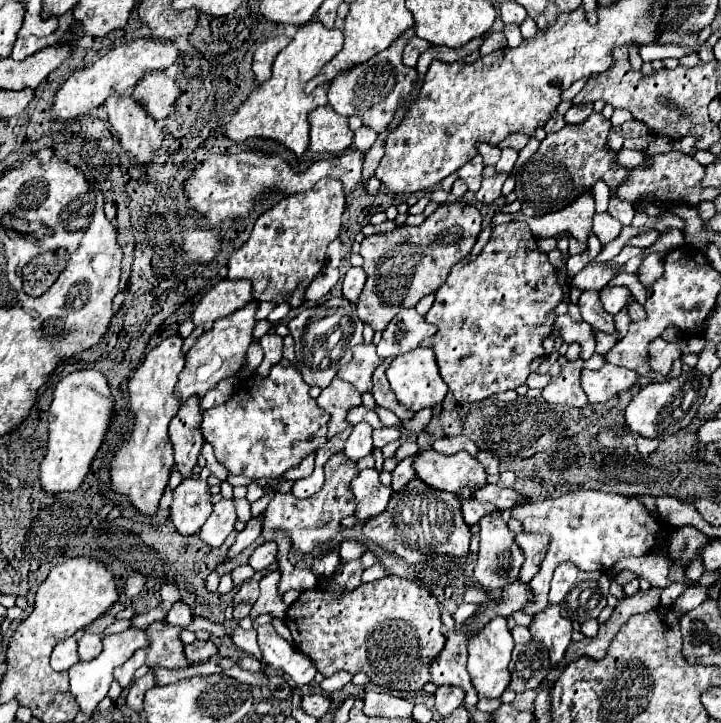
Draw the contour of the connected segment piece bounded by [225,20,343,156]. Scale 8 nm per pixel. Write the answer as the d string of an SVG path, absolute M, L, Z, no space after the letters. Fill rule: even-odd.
M319 20L307 22L299 26L295 38L289 46L277 54L273 62L273 76L257 90L249 94L249 98L239 106L239 110L231 116L225 134L231 136L235 142L243 142L249 136L257 138L273 138L301 156L309 144L309 112L317 106L327 104L327 90L329 84L319 84L311 92L307 92L307 82L315 78L321 68L341 50L343 44L343 30L341 28L327 28Z

